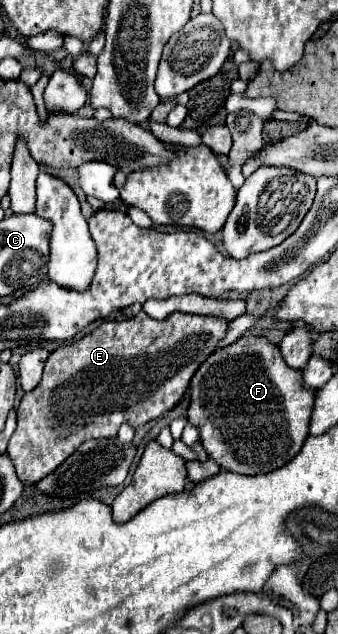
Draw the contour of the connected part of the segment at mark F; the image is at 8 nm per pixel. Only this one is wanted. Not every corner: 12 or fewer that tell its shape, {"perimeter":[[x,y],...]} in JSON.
{"perimeter":[[242,336],[192,376],[188,422],[224,470],[264,474],[308,438],[316,390]]}

